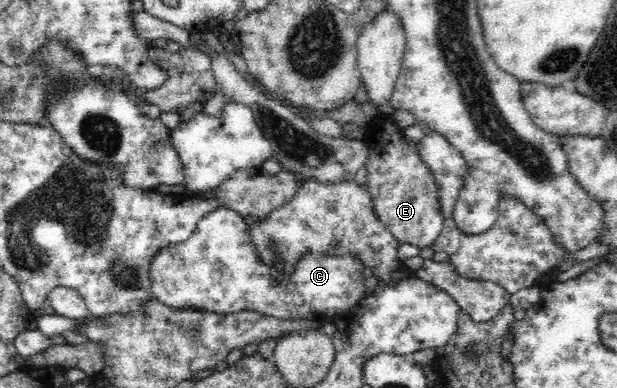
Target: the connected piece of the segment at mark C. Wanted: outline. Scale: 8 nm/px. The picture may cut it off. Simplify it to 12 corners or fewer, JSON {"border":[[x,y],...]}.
{"border":[[219,207],[157,252],[176,309],[320,324],[363,299],[356,253],[305,253],[273,286],[244,216]]}

